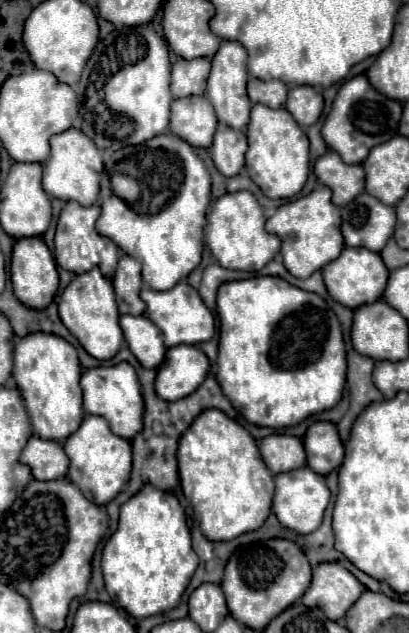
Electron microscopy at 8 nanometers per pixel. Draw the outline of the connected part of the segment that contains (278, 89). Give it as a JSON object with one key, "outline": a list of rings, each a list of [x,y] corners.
{"outline":[[[249,79],[247,83],[247,93],[251,103],[263,103],[271,109],[279,109],[285,105],[287,99],[287,85],[279,79],[269,79],[269,81],[261,81],[261,79]]]}

